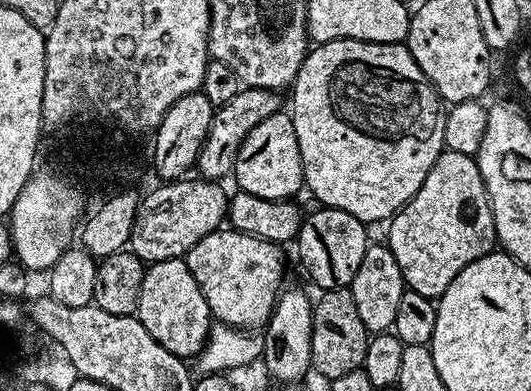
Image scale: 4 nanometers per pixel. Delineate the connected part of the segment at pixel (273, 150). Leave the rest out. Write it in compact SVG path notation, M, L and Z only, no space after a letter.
M280 111L261 119L241 143L235 156L233 178L240 190L250 195L261 195L261 199L285 201L294 198L295 192L304 188L301 147L297 147L297 131L293 131L290 112Z

